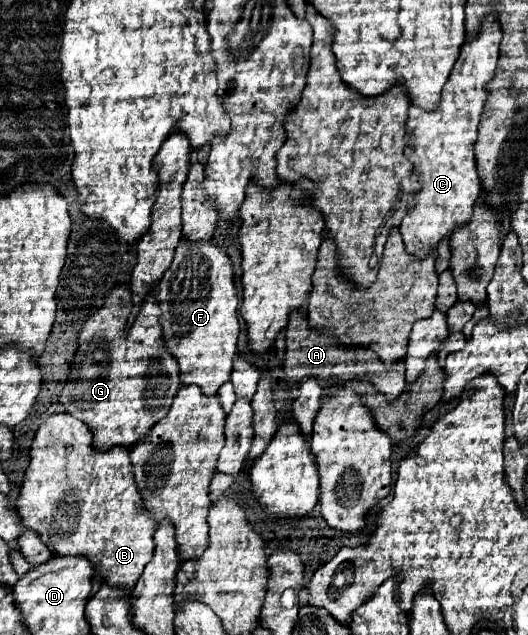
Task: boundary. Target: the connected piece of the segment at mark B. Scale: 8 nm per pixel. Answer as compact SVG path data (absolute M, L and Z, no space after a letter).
M55 413L37 429L29 455L31 463L17 499L17 509L25 527L37 531L53 555L85 555L95 569L101 571L105 583L133 587L153 555L153 533L157 523L143 507L143 497L135 485L133 465L129 461L129 449L117 445L99 451L93 447L93 431L83 421L69 413Z

